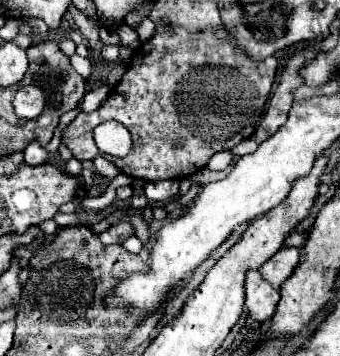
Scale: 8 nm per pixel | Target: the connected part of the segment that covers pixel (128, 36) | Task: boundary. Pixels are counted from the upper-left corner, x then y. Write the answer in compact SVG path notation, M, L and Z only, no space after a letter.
M127 24L119 26L119 28L117 28L117 34L119 34L119 38L121 38L121 44L123 44L123 46L131 46L131 44L137 40L137 32L135 32L133 28L129 28Z

